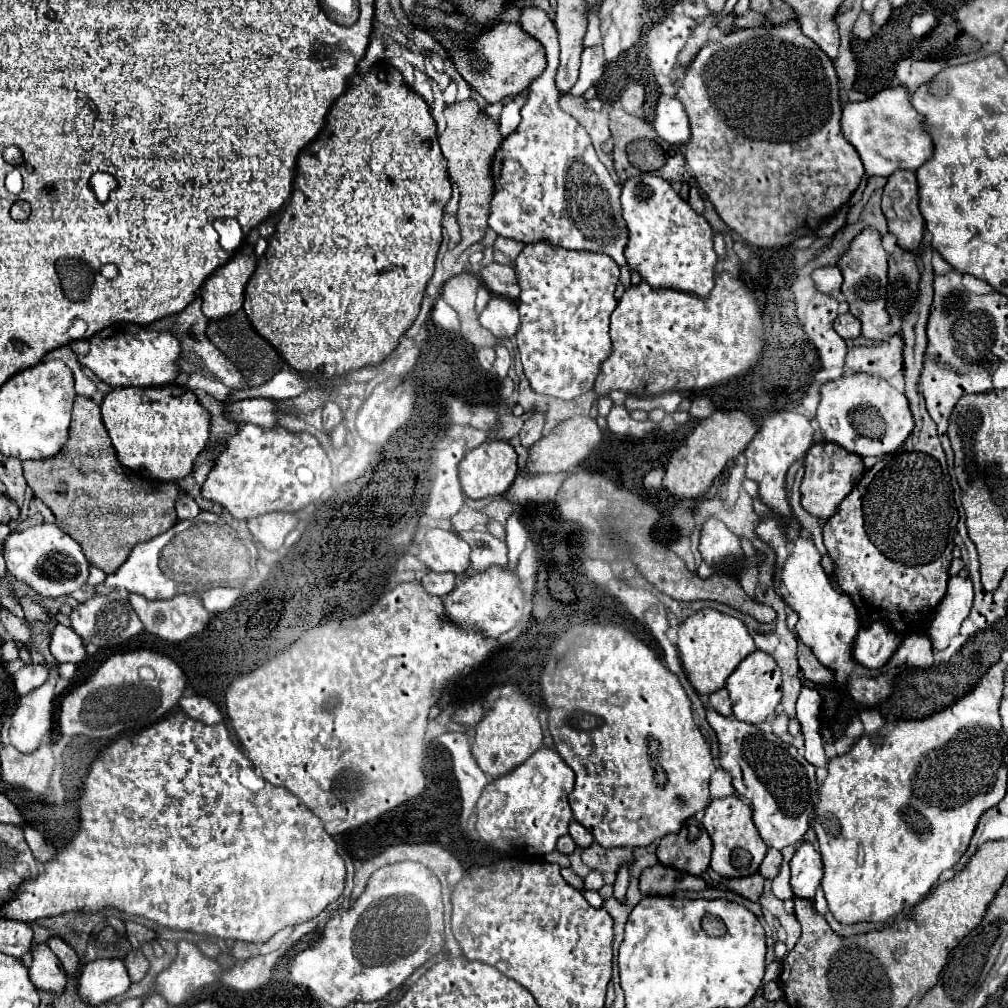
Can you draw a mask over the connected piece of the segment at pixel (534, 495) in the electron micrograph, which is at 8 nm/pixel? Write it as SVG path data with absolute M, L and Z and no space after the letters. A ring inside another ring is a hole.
M521 472L513 486L507 490L505 498L513 504L525 504L529 500L533 502L553 502L555 492L559 490L563 478L567 472L559 474L531 474L531 472Z

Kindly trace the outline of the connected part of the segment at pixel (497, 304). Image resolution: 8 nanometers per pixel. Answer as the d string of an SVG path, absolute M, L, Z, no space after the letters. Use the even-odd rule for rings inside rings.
M491 296L487 308L483 310L483 314L479 318L479 322L483 328L491 330L495 334L495 338L509 338L517 332L519 312L511 300Z

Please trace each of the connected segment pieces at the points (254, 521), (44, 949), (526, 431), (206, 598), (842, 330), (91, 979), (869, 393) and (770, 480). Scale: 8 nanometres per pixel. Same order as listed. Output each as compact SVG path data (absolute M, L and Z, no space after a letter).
M271 512L247 520L247 528L251 530L251 534L269 550L279 550L285 536L295 530L297 524L299 516L291 512Z
M45 944L33 948L29 978L37 990L51 992L55 996L61 996L67 986L67 976L59 958Z
M541 414L533 416L531 420L527 420L523 430L521 430L521 434L519 434L521 446L529 450L529 446L533 446L541 438L541 430L543 430L543 416Z
M211 588L211 590L205 590L199 594L203 606L211 614L229 610L231 606L235 606L239 596L243 596L243 590L239 590L239 588Z
M849 312L839 314L835 320L835 332L839 332L839 336L843 336L845 340L857 338L861 334L861 322L859 322L859 318L855 318Z
M95 960L83 966L79 976L79 994L85 1002L99 1006L121 996L129 988L131 980L127 976L127 968L123 960Z
M871 374L841 376L823 384L815 420L821 426L825 442L843 446L861 458L893 454L913 430L913 416L905 394L895 390L887 380Z
M773 412L763 418L759 432L755 434L755 438L749 442L749 446L745 450L747 478L751 478L759 484L761 502L771 506L785 520L789 520L789 516L791 516L789 494L785 492L785 474L793 462L801 460L807 454L807 450L811 446L813 446L813 428L803 414Z

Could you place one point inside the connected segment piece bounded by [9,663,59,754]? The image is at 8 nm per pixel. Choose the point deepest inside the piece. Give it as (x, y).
(32, 720)

